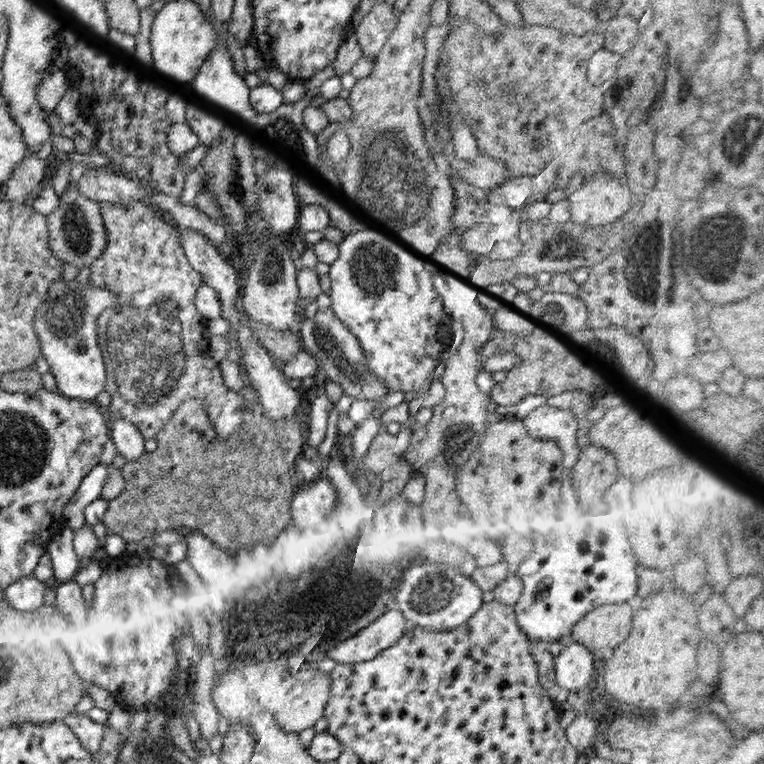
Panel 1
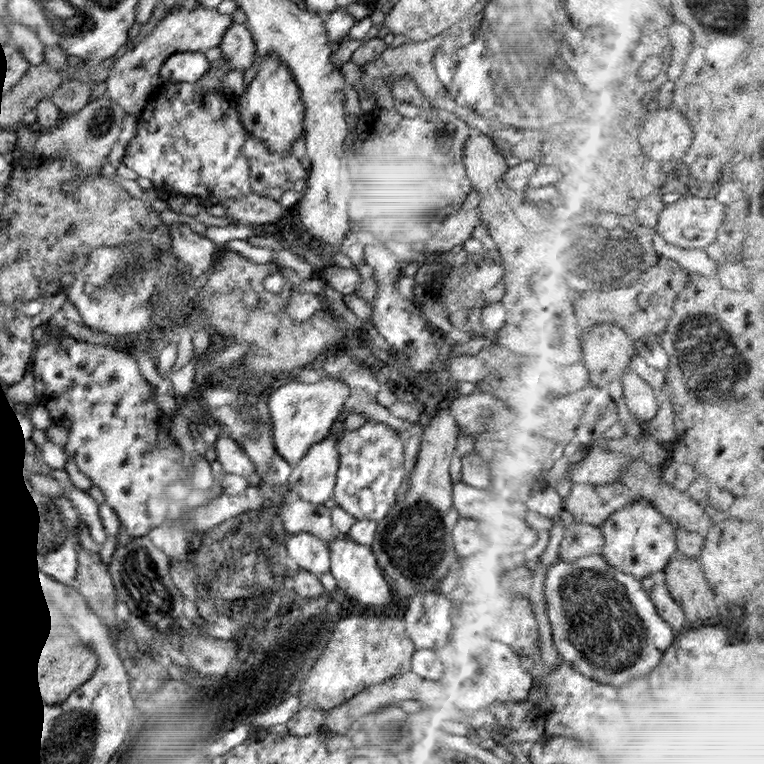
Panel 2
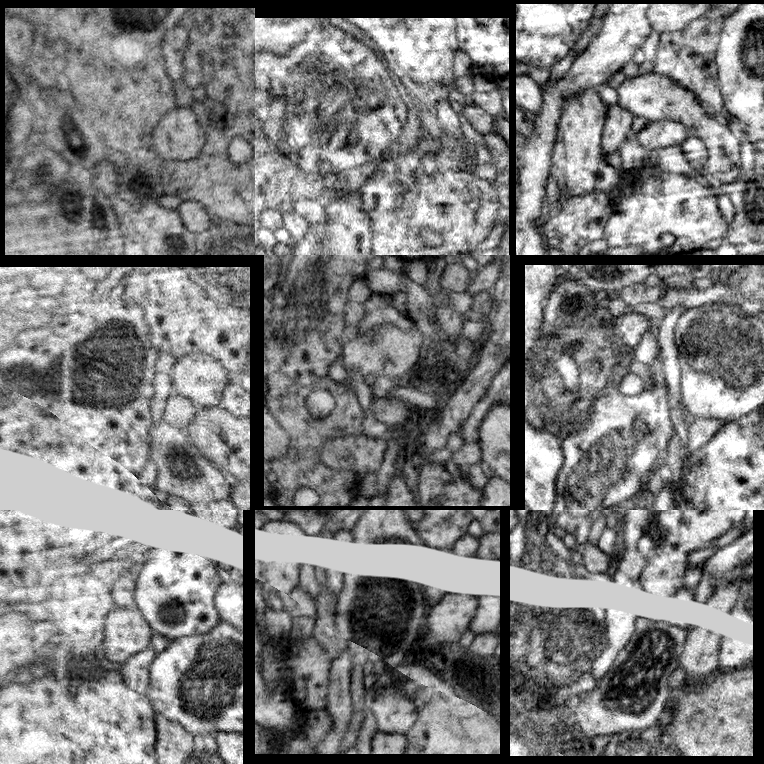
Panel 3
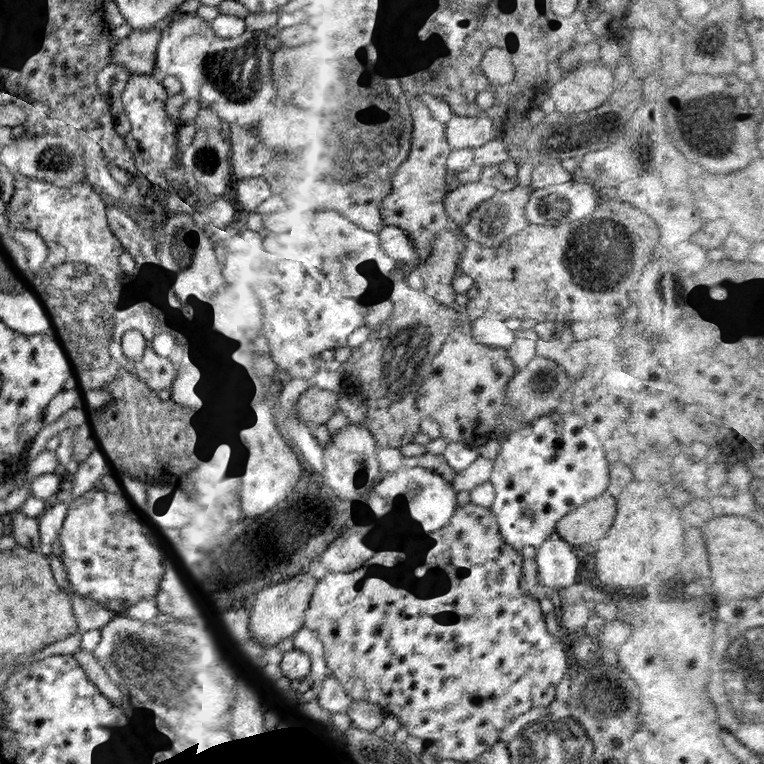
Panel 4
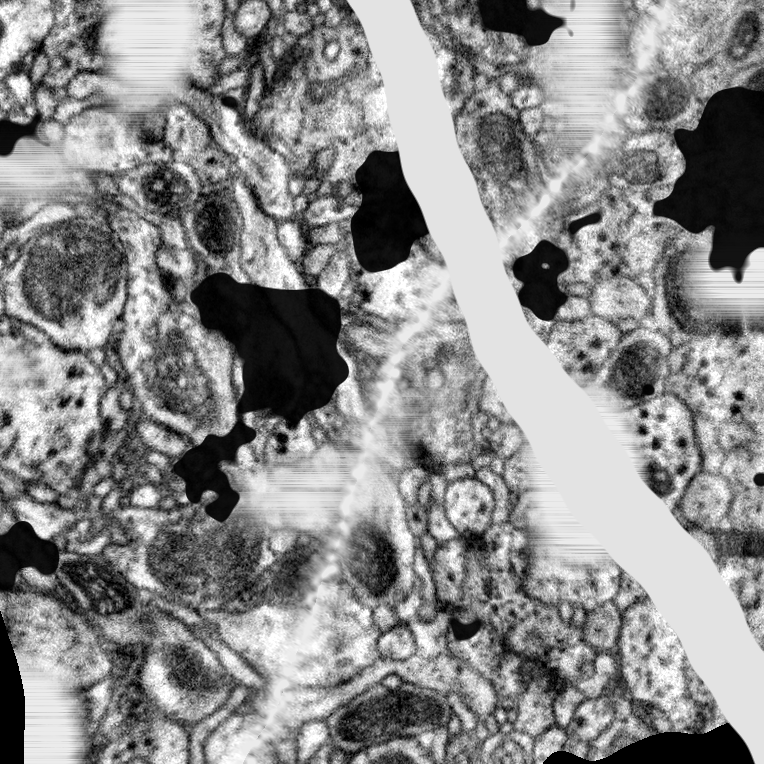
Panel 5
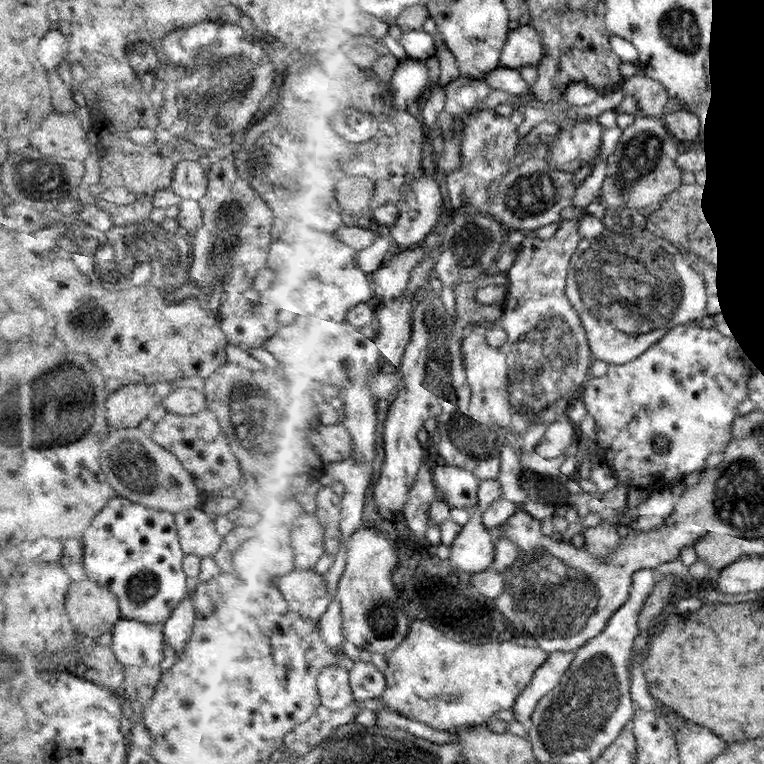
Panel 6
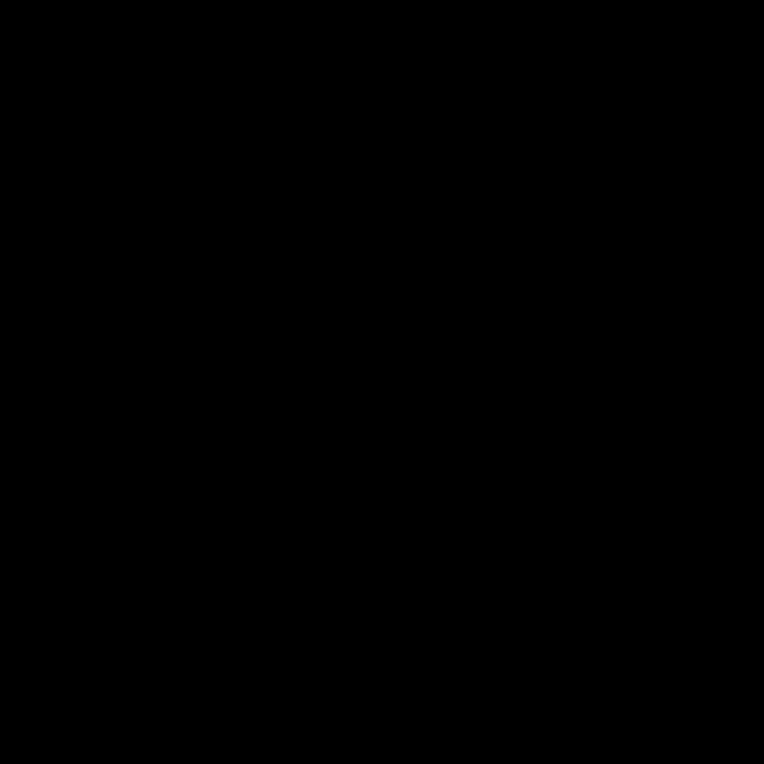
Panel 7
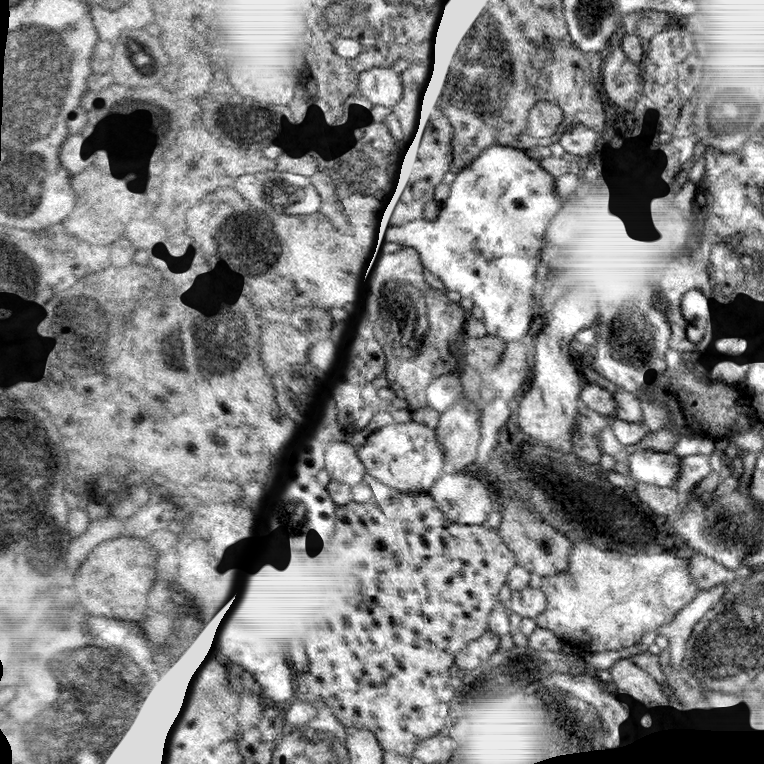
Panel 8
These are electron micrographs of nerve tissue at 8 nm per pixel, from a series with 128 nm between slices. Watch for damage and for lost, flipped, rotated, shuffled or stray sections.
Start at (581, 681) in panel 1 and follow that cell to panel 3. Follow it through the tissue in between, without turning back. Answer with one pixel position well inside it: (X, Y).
(208, 685)

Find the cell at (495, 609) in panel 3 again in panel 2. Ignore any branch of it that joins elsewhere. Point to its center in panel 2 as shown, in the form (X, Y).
(303, 551)

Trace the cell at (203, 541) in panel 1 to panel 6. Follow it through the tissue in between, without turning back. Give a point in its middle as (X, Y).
(473, 551)

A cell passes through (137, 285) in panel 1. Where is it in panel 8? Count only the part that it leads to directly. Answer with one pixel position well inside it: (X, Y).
(738, 262)

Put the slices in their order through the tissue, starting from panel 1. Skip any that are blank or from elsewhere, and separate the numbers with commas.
1, 4, 8, 6, 5, 3, 2

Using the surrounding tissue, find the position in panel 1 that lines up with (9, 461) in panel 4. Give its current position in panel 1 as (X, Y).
(49, 523)

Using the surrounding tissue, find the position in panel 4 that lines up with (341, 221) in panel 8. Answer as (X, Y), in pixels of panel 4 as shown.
(510, 235)

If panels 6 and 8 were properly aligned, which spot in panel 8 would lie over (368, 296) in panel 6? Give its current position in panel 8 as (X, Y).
(555, 223)

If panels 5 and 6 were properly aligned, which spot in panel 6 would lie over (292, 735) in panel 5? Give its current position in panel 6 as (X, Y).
(476, 763)

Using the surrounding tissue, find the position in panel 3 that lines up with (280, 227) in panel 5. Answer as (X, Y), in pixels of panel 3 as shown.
(494, 296)

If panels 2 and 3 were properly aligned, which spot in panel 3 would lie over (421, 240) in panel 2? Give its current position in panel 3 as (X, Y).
(424, 281)

